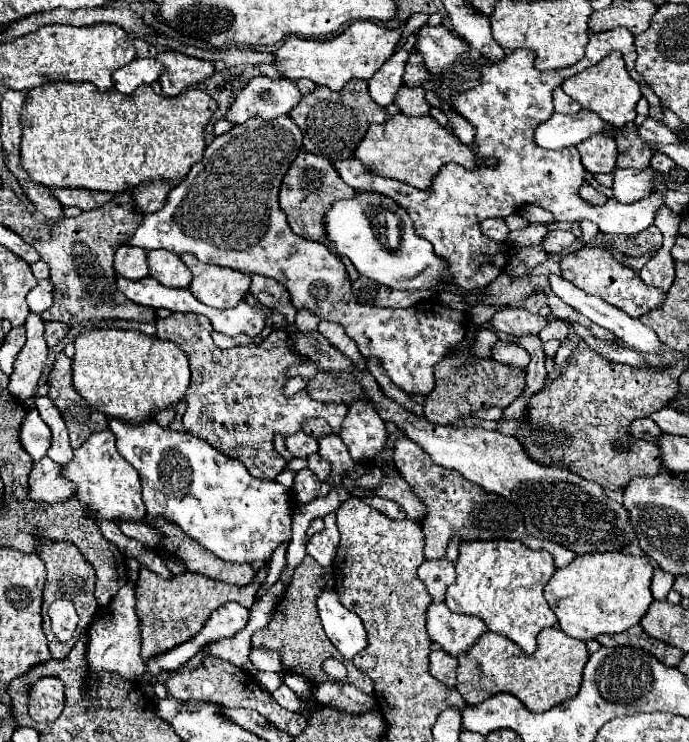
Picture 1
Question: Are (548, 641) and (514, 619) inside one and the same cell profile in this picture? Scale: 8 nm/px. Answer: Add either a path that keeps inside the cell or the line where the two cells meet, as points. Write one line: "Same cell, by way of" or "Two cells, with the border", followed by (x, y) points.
Two cells, with the border (488, 630), (503, 635), (503, 637), (516, 643), (525, 655), (533, 655), (538, 647), (539, 633), (543, 629), (557, 625)

